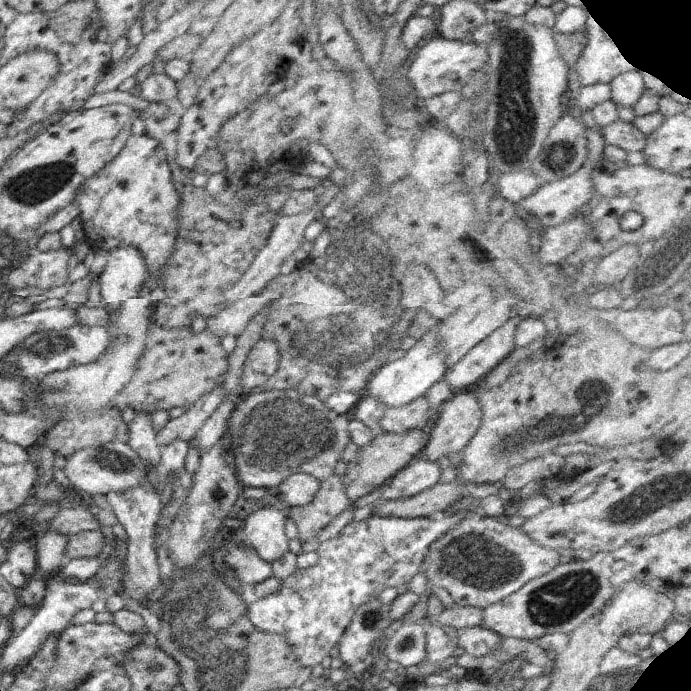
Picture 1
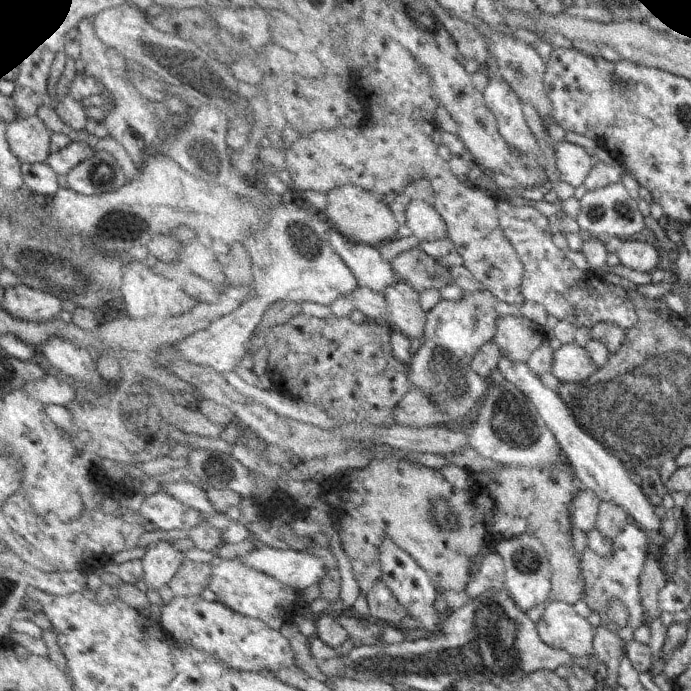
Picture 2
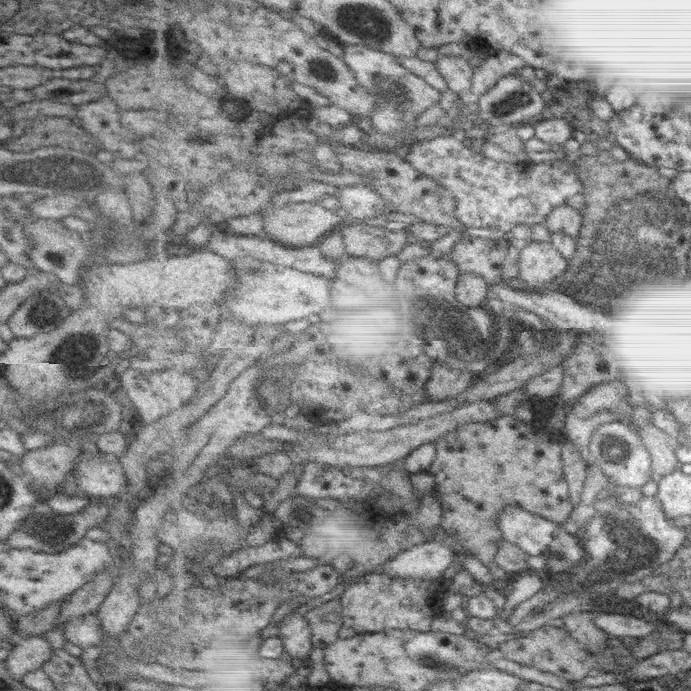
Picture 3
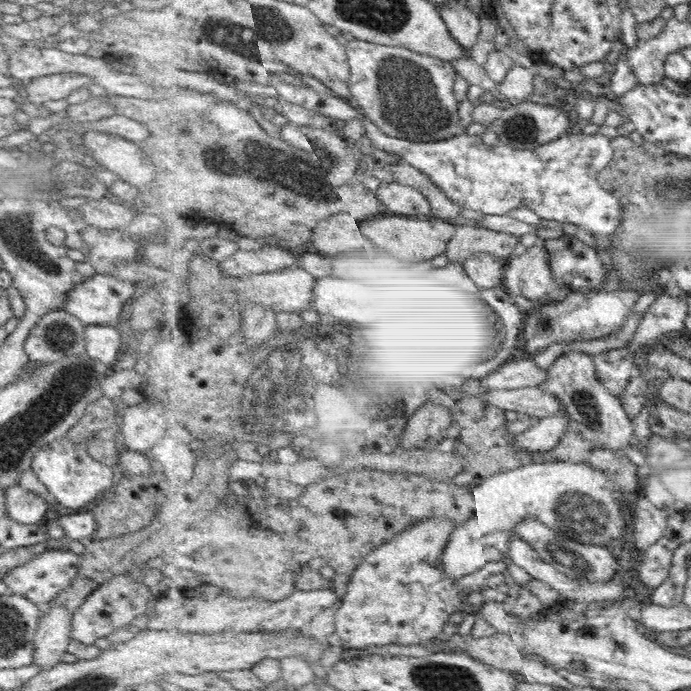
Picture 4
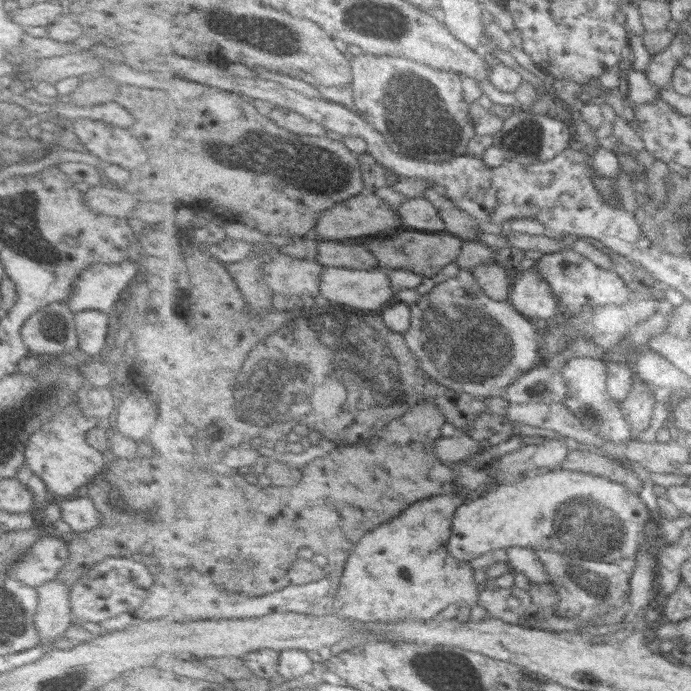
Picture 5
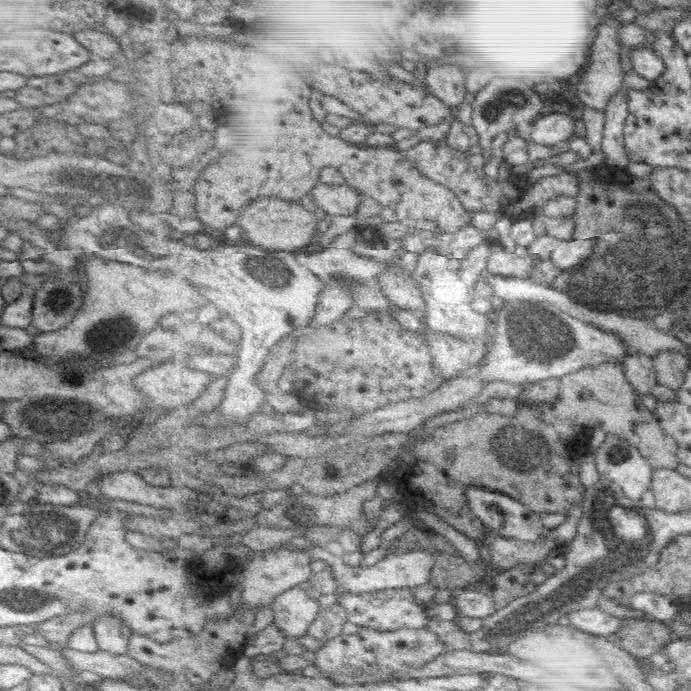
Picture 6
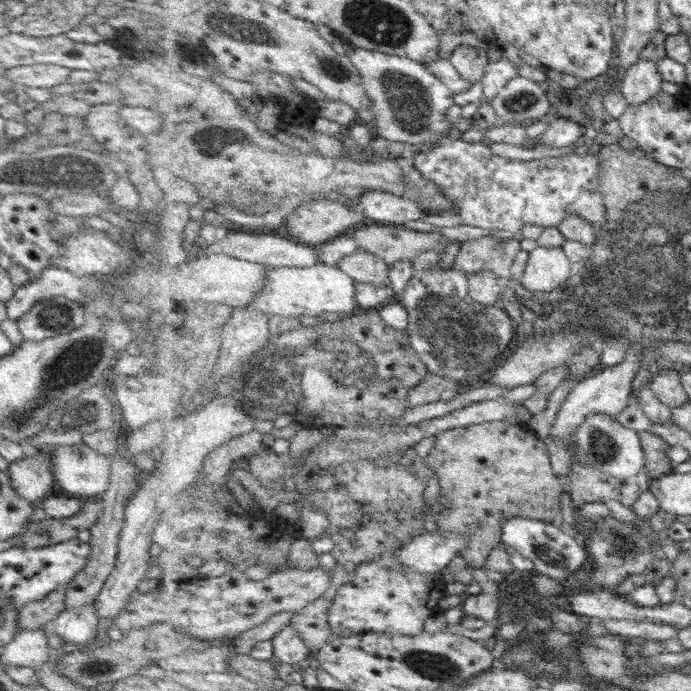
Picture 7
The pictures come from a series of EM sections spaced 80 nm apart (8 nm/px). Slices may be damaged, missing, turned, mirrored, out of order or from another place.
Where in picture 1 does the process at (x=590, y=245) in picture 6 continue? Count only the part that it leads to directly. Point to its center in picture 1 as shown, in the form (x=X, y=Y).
(x=264, y=532)

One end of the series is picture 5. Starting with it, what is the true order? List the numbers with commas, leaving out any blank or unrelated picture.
5, 4, 1, 7, 3, 2, 6

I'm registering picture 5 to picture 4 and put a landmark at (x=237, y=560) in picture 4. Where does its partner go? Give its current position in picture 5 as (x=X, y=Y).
(x=232, y=547)

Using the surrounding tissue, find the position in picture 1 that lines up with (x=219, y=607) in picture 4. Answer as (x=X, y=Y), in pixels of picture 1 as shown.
(x=252, y=76)

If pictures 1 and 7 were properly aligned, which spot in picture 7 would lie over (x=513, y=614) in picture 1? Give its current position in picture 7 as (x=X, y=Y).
(x=424, y=45)

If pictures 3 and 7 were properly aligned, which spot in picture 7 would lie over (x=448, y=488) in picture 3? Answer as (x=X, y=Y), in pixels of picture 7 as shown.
(x=438, y=488)

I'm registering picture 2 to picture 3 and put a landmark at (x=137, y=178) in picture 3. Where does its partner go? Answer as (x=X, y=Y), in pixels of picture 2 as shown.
(x=248, y=105)

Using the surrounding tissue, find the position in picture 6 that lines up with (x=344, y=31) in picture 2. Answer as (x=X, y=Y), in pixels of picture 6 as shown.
(x=187, y=69)

